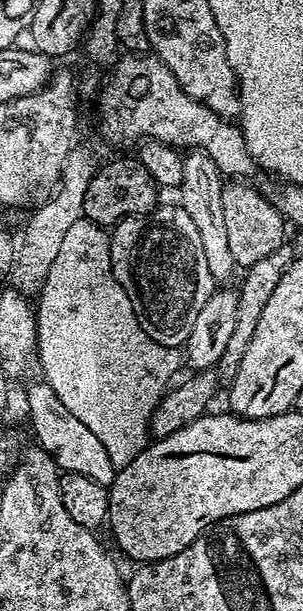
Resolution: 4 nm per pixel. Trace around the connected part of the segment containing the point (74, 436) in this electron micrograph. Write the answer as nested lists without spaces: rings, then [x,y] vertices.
[[[44,380],[27,384],[26,410],[30,413],[30,430],[34,433],[33,441],[41,446],[44,452],[48,452],[48,456],[52,456],[54,462],[59,464],[79,462],[82,465],[79,466],[81,473],[88,475],[92,480],[96,480],[96,484],[109,488],[114,483],[116,467],[112,464],[112,460],[108,460],[108,452],[104,448],[104,444],[100,444],[98,437],[78,417],[72,416],[72,412],[68,412],[68,407],[60,401],[60,396],[56,396],[54,389]]]

